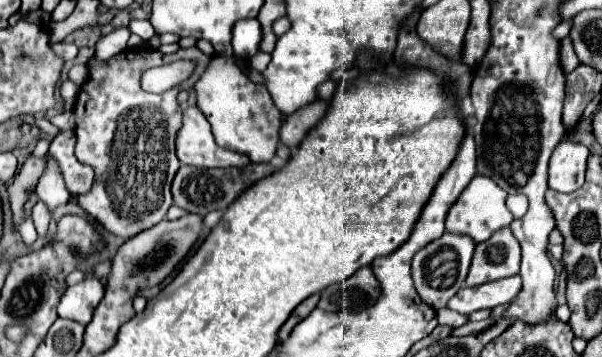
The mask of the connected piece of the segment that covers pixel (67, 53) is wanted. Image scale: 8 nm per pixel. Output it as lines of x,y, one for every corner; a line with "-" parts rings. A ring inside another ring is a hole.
58,42
51,44
51,50
57,52
59,58
63,60
73,60
77,56
77,46
75,44
67,44
67,42

